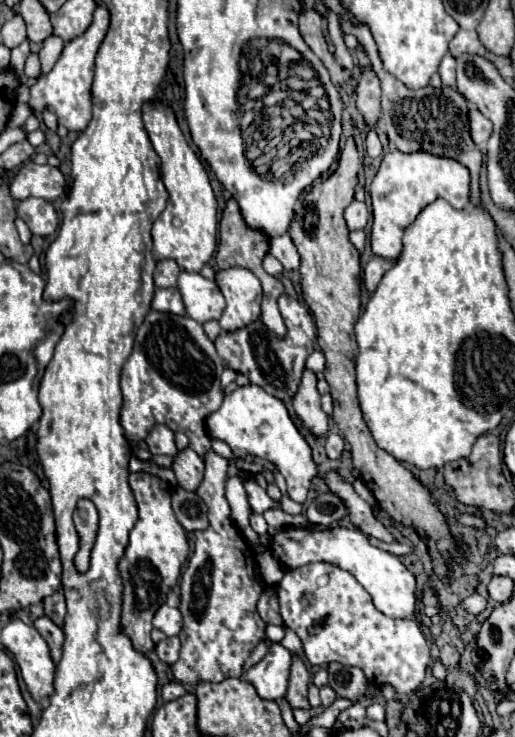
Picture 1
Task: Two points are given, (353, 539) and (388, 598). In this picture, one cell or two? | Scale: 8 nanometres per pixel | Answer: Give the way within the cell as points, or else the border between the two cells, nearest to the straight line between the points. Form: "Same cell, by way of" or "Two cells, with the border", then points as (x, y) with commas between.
Same cell, by way of (379, 566)

